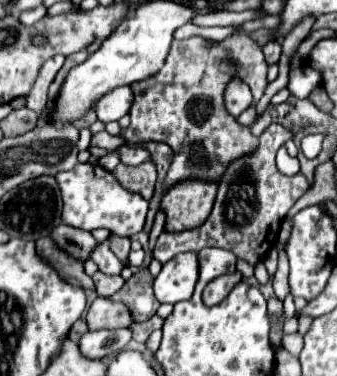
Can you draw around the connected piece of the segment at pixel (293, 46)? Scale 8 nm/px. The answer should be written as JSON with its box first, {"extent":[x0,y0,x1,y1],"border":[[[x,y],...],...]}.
{"extent":[256,16,314,114],"border":[[[308,16],[306,20],[302,20],[284,40],[282,40],[282,56],[280,56],[280,74],[278,74],[278,78],[274,80],[274,82],[270,82],[268,84],[268,88],[266,88],[266,94],[260,98],[260,102],[256,104],[256,110],[258,110],[258,114],[268,106],[268,102],[270,102],[270,98],[278,92],[278,90],[282,90],[286,84],[288,84],[288,78],[290,78],[290,62],[292,62],[292,56],[296,54],[296,50],[298,50],[298,46],[300,46],[300,42],[310,34],[310,30],[312,30],[312,24],[314,24],[314,18],[312,16]]]}

